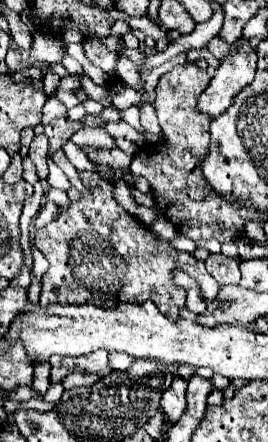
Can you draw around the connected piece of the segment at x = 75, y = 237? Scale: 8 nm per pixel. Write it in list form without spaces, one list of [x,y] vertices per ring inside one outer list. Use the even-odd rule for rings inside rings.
[[[82,171],[80,179],[84,183],[80,201],[60,207],[58,217],[42,229],[42,243],[36,243],[50,261],[50,269],[42,277],[40,305],[94,303],[110,309],[122,301],[144,303],[150,299],[168,319],[178,319],[186,303],[186,291],[174,285],[172,271],[182,269],[186,273],[196,273],[194,279],[206,283],[204,263],[184,251],[176,251],[140,221],[136,229],[136,217],[126,213],[112,199],[112,185],[106,179],[88,171]]]

